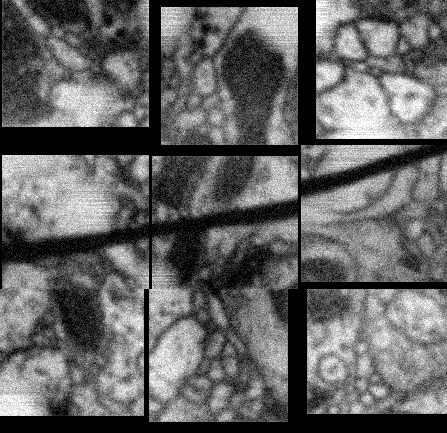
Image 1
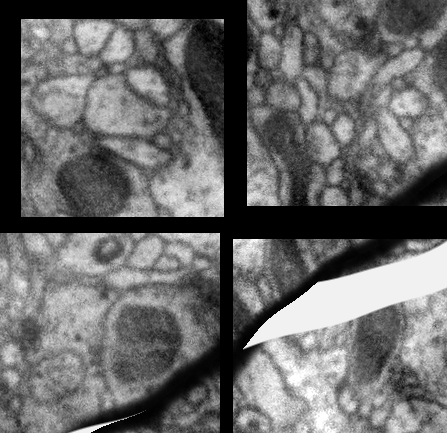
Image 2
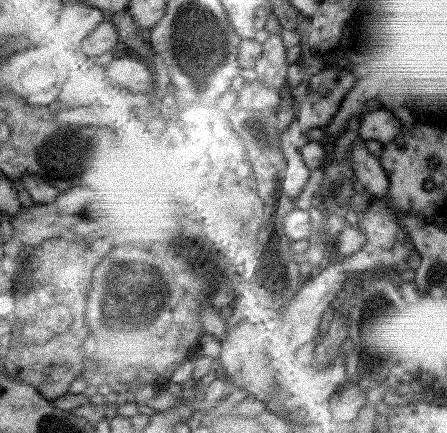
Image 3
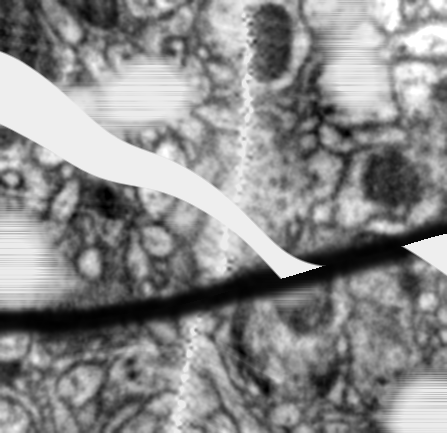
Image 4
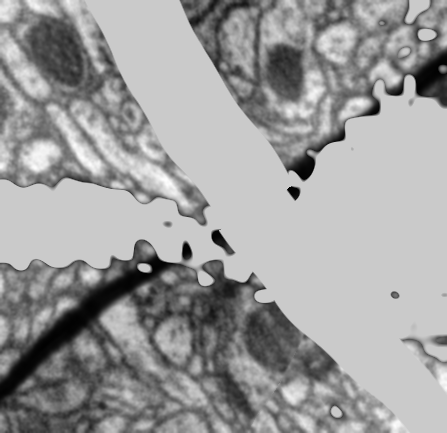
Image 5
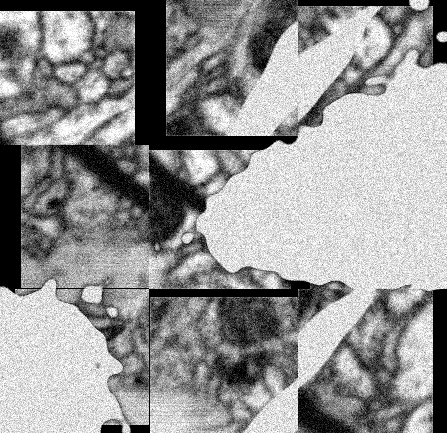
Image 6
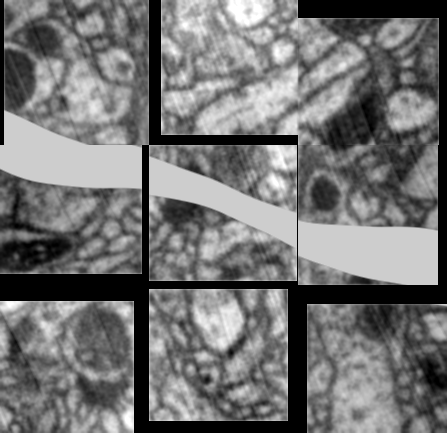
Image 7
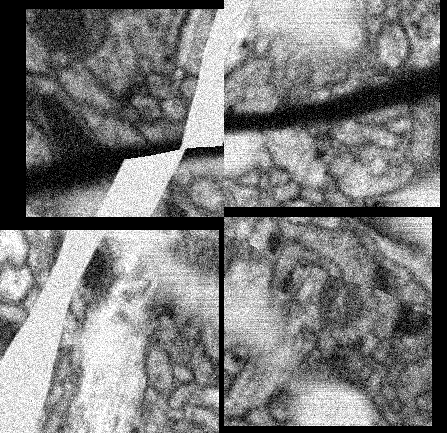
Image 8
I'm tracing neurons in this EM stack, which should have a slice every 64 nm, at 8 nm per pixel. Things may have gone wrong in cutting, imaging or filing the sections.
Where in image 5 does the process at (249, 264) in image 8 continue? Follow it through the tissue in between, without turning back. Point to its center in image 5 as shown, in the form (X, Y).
(174, 339)

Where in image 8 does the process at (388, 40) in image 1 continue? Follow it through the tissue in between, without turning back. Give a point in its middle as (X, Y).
(393, 48)

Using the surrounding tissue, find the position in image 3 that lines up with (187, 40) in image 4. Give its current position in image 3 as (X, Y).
(279, 29)

